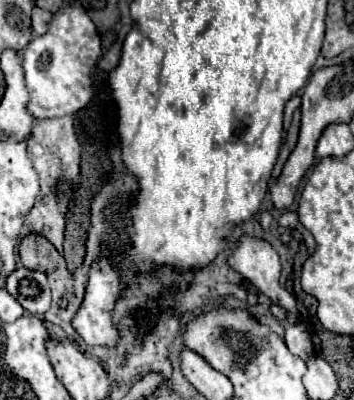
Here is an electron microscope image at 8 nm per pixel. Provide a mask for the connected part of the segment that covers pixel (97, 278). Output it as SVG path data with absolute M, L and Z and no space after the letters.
M108 250L102 252L102 258L100 262L96 262L90 270L90 282L88 282L88 288L86 288L86 296L84 296L84 302L82 302L82 308L78 310L78 314L74 316L72 320L72 326L76 328L76 332L88 342L88 344L106 344L106 346L114 346L116 344L116 338L118 338L118 330L112 328L112 322L110 322L110 312L114 308L114 302L116 298L122 294L122 288L120 288L120 278L116 276L116 268L110 266L110 262L106 260L108 256L112 256Z

